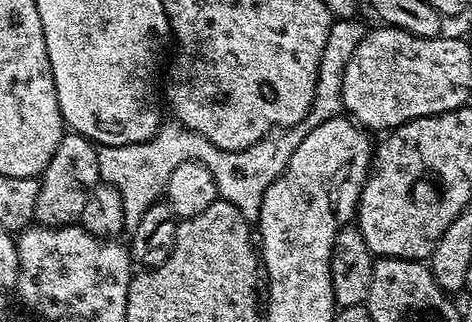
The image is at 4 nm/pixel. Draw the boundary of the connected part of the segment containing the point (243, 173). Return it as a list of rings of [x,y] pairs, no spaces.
[[[342,16],[331,21],[328,40],[324,43],[324,54],[320,56],[316,96],[306,119],[299,126],[291,126],[288,130],[279,130],[261,138],[252,148],[244,148],[240,152],[228,152],[224,148],[216,148],[212,140],[192,132],[187,126],[167,120],[146,142],[140,144],[120,144],[119,146],[98,146],[98,176],[105,185],[116,188],[120,192],[120,204],[124,210],[127,227],[140,224],[144,212],[153,202],[163,197],[166,182],[176,172],[176,168],[185,162],[199,162],[212,172],[212,180],[216,180],[219,199],[236,204],[242,215],[251,224],[257,223],[260,216],[260,204],[264,200],[264,192],[288,168],[288,160],[292,160],[292,152],[304,140],[304,136],[312,128],[316,128],[324,120],[337,118],[343,113],[342,89],[344,88],[344,68],[348,68],[348,60],[352,60],[352,52],[356,44],[360,44],[364,27],[353,22],[353,17]]]

